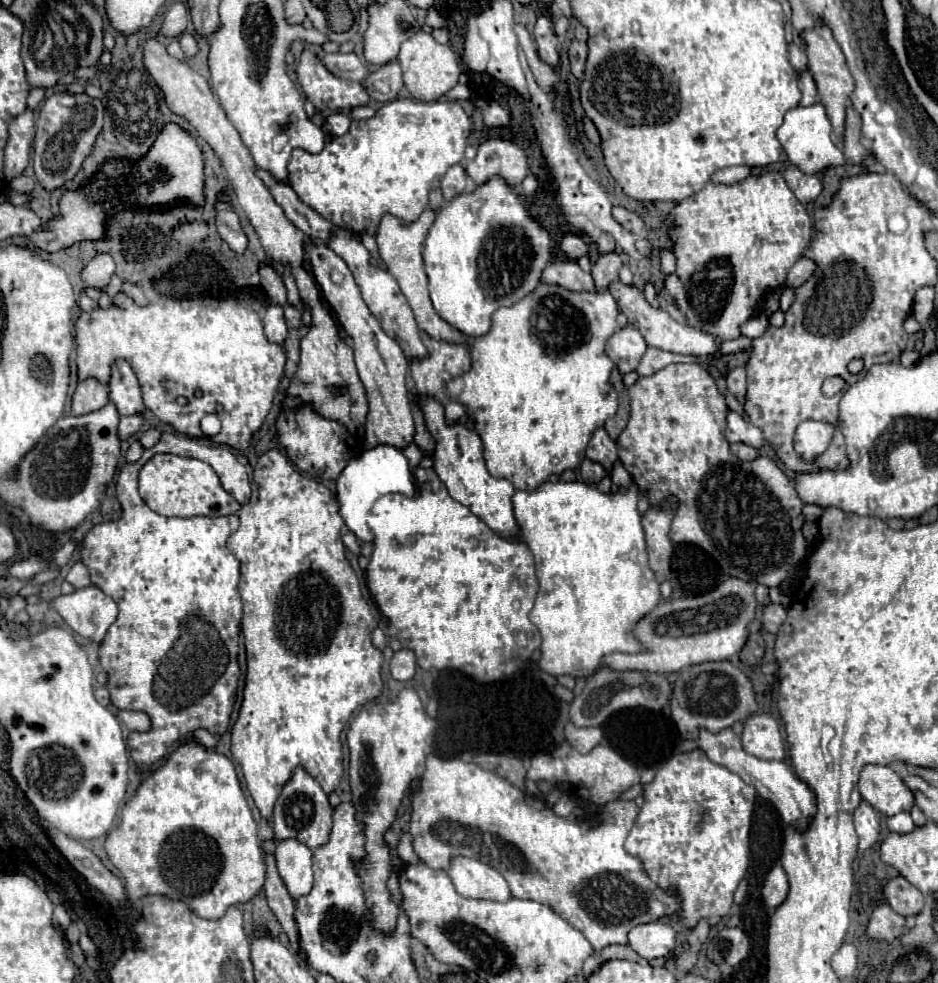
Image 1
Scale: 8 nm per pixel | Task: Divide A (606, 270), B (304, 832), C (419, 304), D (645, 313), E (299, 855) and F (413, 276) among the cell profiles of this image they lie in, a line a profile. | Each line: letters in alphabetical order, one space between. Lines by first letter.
A
B
C F
D
E

